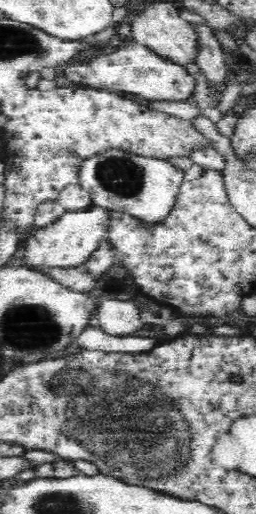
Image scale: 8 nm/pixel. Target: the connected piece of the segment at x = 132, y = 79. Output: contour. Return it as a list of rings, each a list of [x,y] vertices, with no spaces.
[[[128,39],[110,55],[90,55],[85,60],[74,59],[66,67],[60,67],[60,74],[79,87],[106,90],[112,94],[134,95],[148,101],[189,101],[194,93],[197,79],[179,63],[158,55],[146,44]]]

